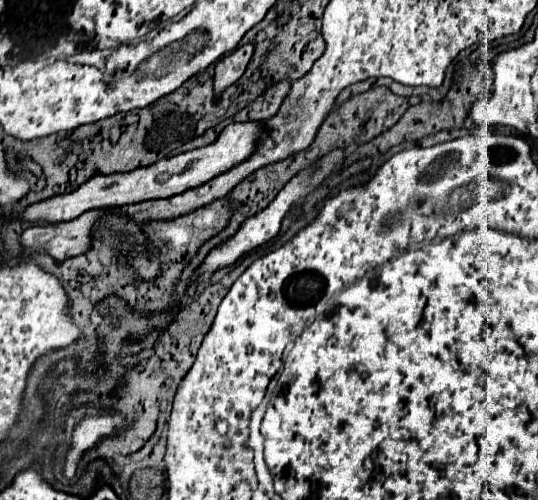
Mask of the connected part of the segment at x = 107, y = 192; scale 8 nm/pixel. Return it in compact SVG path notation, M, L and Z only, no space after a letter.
M258 121L232 123L232 125L224 127L224 131L218 135L218 139L212 145L160 159L158 163L154 163L150 167L142 167L142 169L136 169L130 173L96 175L72 193L52 197L50 201L42 201L38 205L30 205L28 209L22 211L22 217L28 221L48 219L52 223L60 223L60 221L72 221L90 209L122 207L122 205L130 205L130 203L140 203L140 201L148 201L148 199L164 199L170 195L184 193L188 189L194 189L194 187L210 181L218 173L224 173L226 169L230 169L230 165L238 165L238 161L244 161L246 155L250 157L250 149L254 149L254 133L258 133L258 129L254 129L254 125L258 125Z

